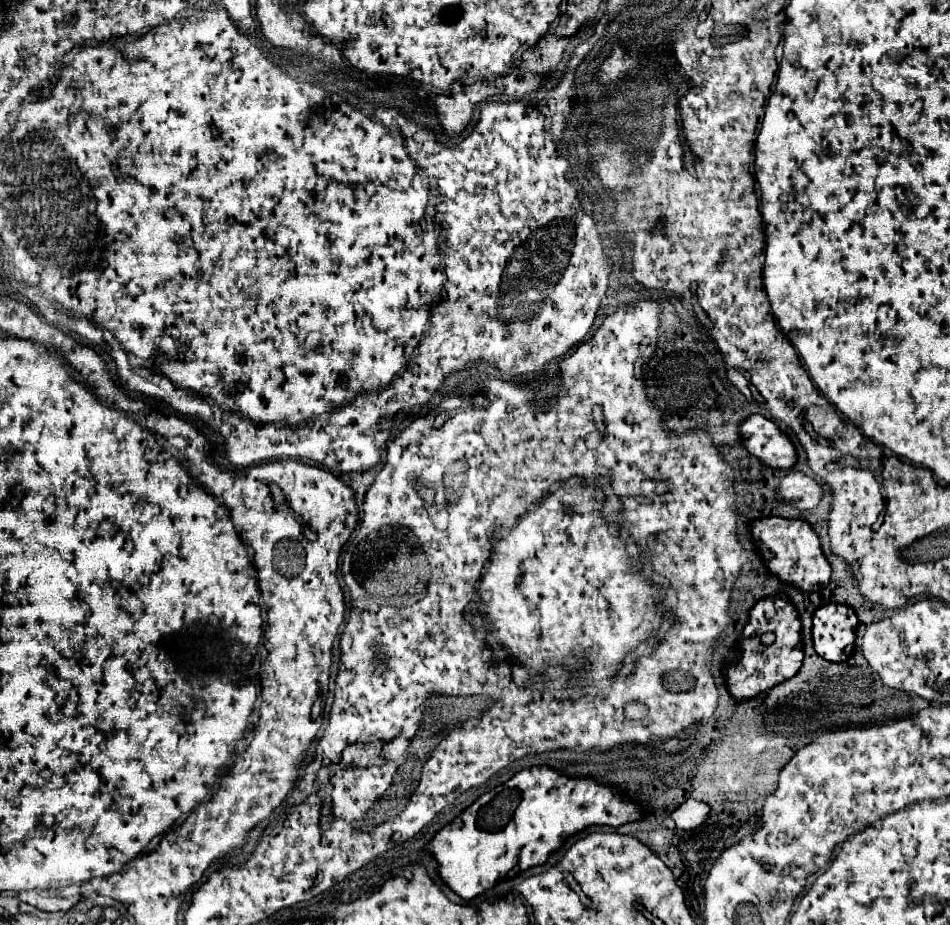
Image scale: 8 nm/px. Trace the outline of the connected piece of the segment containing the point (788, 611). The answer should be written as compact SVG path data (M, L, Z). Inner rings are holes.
M783 593L771 595L761 599L753 609L749 623L743 629L739 647L741 647L741 659L725 669L725 679L729 693L735 699L751 699L759 693L783 683L785 679L791 679L801 663L803 663L803 647L801 645L801 619L797 615L797 609L789 599L785 599ZM765 633L775 633L775 641L771 645L765 645L761 637Z

